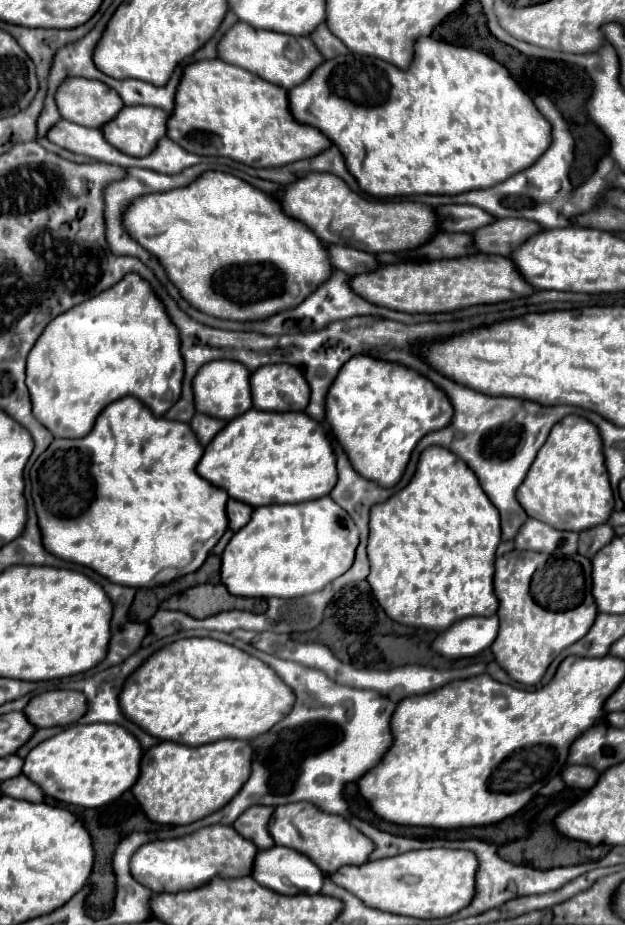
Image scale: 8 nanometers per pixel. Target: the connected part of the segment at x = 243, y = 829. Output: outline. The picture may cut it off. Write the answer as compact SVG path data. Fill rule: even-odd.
M250 806L232 826L246 840L252 840L260 850L268 850L274 846L274 840L268 832L272 814L274 814L272 806Z

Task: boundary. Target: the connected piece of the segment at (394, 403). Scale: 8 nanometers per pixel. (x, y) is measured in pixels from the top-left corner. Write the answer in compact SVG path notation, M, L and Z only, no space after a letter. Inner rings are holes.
M358 354L342 366L330 386L326 418L354 470L380 486L394 486L400 482L416 444L428 432L448 426L452 420L452 402L434 382L418 372L398 362Z

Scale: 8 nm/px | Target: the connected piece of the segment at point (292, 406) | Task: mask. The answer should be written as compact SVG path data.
M268 364L252 372L252 400L258 410L304 410L308 406L308 380L296 366Z

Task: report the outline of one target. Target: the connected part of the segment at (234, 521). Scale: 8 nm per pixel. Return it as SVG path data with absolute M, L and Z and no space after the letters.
M228 500L228 520L230 520L230 530L238 532L242 526L248 524L252 516L252 506L238 502L238 500Z

